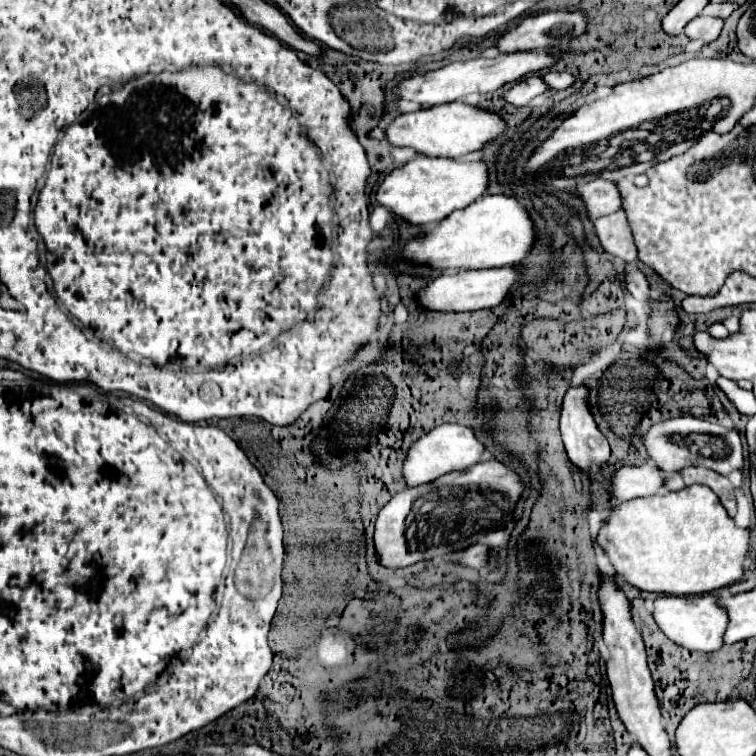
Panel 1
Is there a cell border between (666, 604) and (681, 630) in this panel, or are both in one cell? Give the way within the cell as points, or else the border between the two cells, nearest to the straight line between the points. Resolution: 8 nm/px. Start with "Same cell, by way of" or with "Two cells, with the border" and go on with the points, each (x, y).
Same cell, by way of (674, 617)

